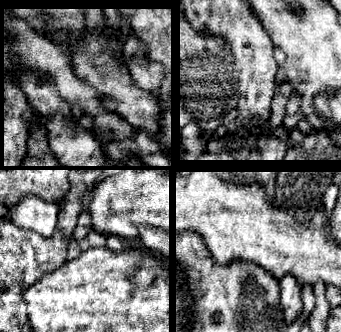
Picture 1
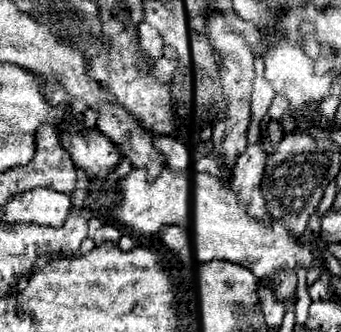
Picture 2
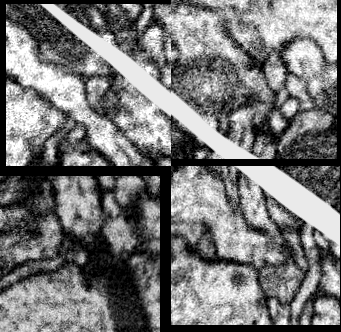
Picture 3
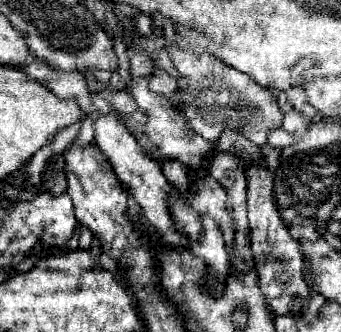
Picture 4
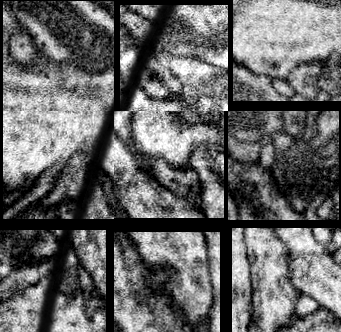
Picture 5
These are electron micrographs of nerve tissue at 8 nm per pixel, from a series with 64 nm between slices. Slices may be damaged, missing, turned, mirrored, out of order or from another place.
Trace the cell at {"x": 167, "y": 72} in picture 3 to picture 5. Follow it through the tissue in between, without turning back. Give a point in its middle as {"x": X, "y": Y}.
{"x": 156, "y": 89}

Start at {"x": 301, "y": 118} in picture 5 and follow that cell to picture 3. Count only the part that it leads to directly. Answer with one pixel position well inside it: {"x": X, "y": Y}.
{"x": 291, "y": 109}

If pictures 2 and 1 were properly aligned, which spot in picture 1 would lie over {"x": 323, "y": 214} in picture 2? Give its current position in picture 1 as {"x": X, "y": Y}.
{"x": 334, "y": 219}

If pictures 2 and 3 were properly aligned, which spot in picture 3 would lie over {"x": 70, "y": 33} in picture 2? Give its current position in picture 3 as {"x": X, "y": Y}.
{"x": 61, "y": 42}

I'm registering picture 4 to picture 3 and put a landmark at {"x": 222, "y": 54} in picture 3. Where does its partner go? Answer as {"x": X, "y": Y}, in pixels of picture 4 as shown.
{"x": 217, "y": 71}

